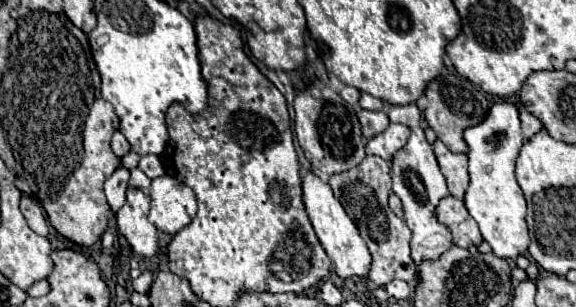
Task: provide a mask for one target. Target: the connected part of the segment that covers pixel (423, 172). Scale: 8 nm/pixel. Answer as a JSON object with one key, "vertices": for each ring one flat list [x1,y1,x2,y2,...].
{"vertices":[[417,104,389,106,389,112,391,112,391,122,401,122,401,124,407,124,411,128,411,136,409,136,407,144,401,150,395,152,393,162,391,162,393,192,401,198,403,210,405,210,405,222,407,222,409,230,413,232,411,256,413,256,415,262,421,262,421,260,427,260,427,258,439,258,453,244,449,230,443,224,439,224,435,214,433,214,439,200,449,194,447,184,445,184,445,176,441,174,441,170,437,166,431,144,425,140,423,128,419,124,421,112,419,112]]}

